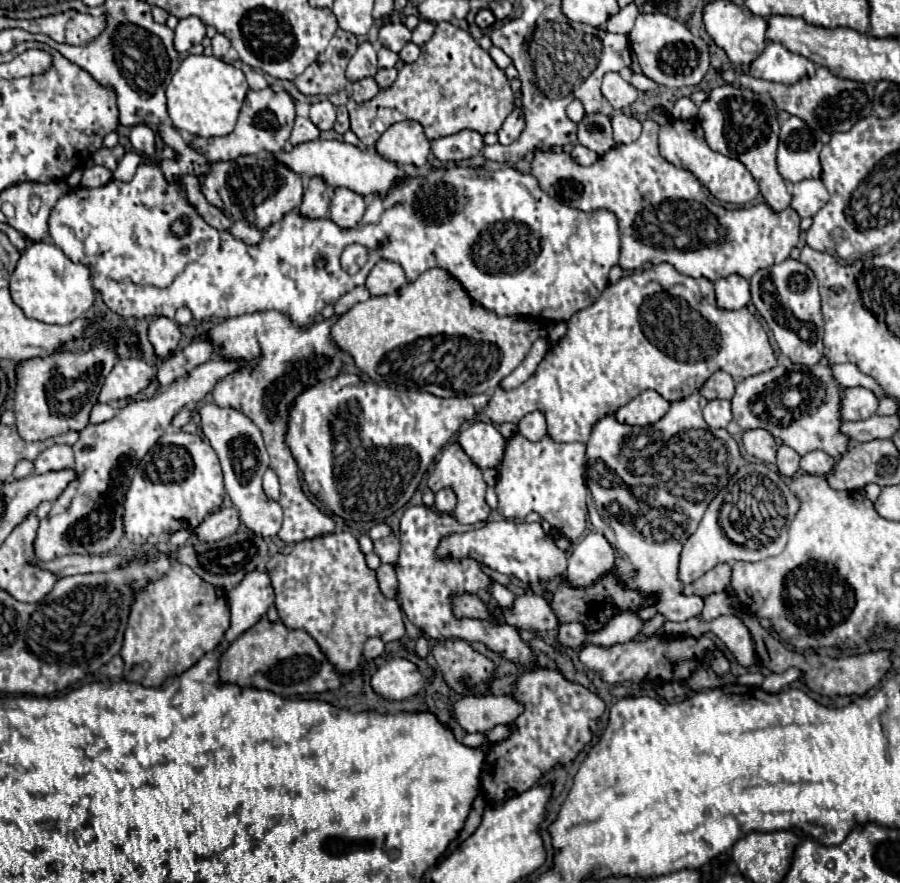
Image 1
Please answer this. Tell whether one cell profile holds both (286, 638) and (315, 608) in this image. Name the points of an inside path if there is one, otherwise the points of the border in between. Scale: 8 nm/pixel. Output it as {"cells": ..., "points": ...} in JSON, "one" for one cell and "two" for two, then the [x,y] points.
{"cells":"two","points":[[279,620],[290,629],[303,629],[306,631],[310,637],[316,640],[320,649],[335,667]]}

